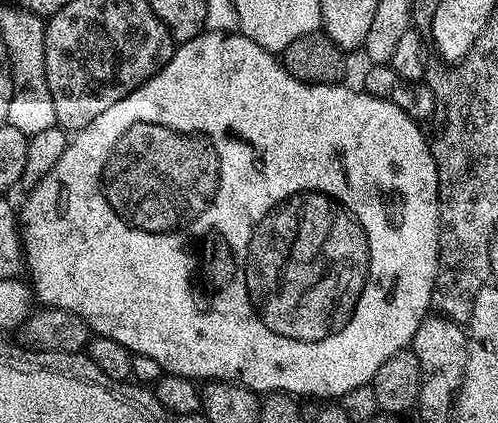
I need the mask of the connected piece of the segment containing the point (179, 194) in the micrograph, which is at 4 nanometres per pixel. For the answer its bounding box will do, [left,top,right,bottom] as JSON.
[19,30,437,401]

